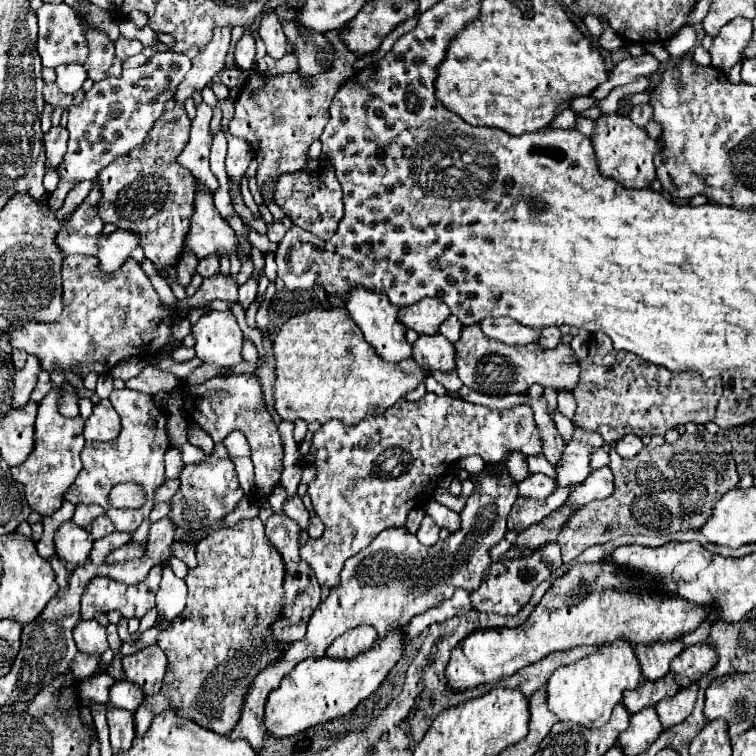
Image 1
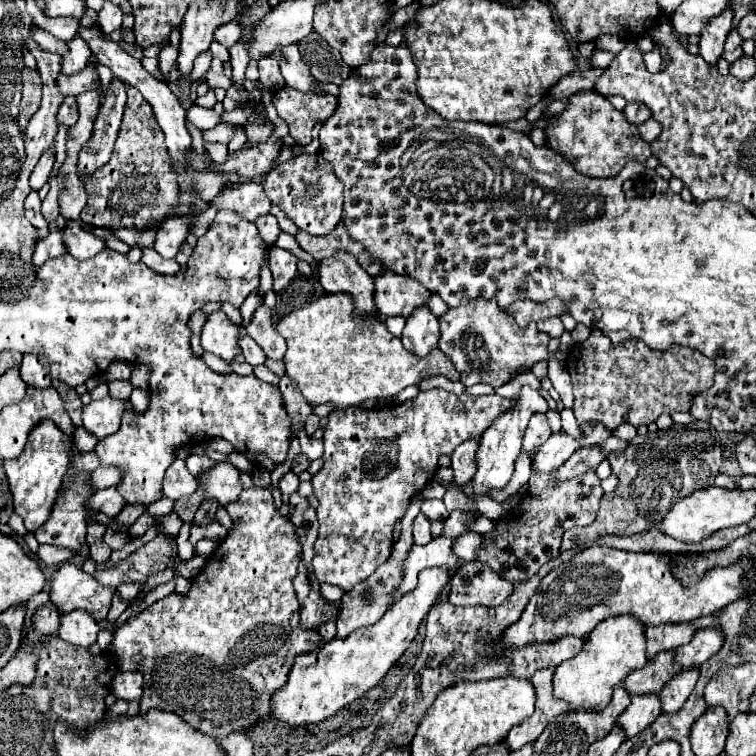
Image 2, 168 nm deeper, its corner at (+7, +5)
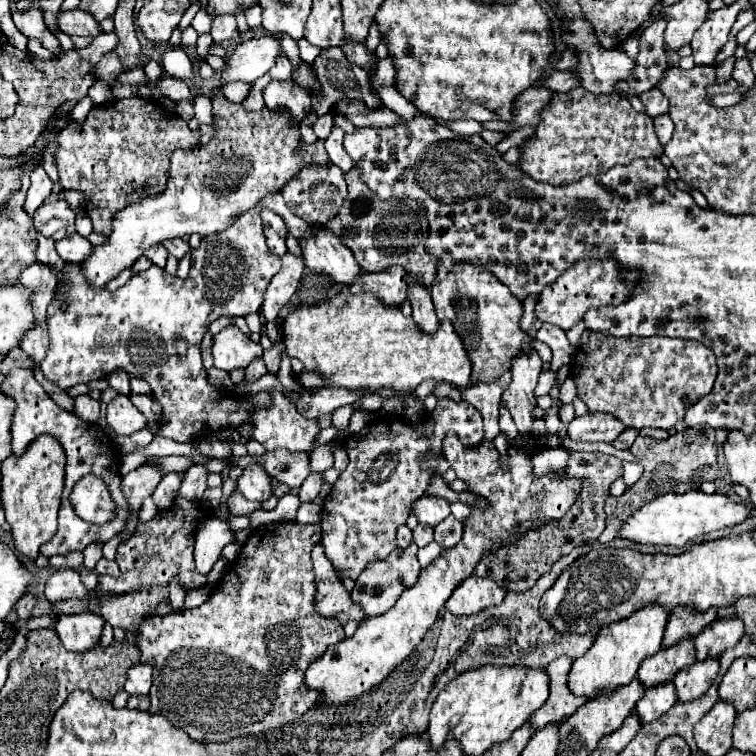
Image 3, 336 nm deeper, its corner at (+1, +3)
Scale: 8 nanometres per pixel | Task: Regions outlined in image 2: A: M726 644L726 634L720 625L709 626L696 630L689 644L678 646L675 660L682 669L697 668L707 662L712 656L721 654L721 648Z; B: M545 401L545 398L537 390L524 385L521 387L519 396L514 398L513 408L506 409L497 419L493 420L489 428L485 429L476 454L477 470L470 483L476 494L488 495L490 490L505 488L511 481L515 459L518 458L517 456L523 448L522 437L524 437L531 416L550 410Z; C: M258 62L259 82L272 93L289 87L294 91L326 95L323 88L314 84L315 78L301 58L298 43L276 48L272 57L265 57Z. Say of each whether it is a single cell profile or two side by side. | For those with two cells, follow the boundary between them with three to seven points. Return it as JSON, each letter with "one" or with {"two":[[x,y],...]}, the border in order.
{"A":"one","B":"one","C":{"two":[[272,56],[278,64],[285,86]]}}

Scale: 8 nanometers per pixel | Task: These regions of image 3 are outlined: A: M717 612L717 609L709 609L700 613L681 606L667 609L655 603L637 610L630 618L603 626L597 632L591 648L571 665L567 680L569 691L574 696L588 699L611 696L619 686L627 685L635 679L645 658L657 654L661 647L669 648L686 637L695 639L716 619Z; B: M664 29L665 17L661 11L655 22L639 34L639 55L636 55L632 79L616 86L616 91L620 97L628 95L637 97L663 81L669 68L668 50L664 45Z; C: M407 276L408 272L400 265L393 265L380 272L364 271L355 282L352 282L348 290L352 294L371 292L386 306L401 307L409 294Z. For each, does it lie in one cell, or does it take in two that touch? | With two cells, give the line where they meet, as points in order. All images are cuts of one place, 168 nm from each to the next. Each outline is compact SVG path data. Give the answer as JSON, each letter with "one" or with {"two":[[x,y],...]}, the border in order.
{"A":{"two":[[670,609],[662,633],[662,646]]},"B":"one","C":"one"}

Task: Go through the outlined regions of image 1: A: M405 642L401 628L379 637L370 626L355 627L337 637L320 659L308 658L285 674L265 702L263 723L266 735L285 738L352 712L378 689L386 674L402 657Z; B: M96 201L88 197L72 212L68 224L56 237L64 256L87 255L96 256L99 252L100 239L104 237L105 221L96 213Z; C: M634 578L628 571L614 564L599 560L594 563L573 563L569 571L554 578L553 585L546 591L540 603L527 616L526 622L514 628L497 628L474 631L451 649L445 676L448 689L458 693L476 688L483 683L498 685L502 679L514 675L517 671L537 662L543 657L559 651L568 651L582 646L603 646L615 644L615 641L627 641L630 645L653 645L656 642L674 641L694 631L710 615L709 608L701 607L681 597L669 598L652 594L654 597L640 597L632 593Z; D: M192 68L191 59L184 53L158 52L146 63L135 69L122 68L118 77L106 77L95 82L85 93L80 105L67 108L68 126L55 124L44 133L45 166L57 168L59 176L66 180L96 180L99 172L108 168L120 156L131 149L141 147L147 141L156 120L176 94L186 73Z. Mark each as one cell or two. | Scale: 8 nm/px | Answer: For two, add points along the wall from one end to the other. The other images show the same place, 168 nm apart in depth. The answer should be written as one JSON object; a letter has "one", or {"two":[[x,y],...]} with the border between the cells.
{"A":{"two":[[378,636],[366,652],[353,658],[330,658],[324,656]]},"B":"one","C":"one","D":{"two":[[67,127],[68,140],[61,163]]}}

